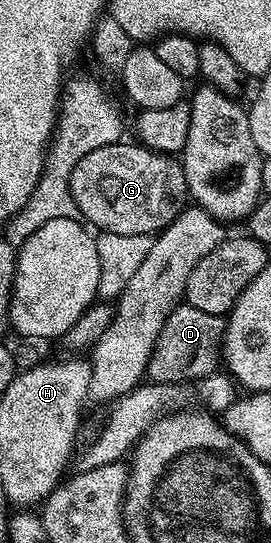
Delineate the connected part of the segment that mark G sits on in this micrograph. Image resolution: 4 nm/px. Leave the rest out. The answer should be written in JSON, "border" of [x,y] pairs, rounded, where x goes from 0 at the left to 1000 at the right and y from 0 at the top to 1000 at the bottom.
{"border":[[[487,262],[380,267],[380,274],[336,274],[317,285],[295,287],[277,313],[251,317],[255,339],[295,401],[347,420],[358,416],[362,427],[565,436],[616,414],[631,414],[631,407],[646,407],[646,400],[683,387],[697,366],[697,343],[664,298],[642,287],[554,278],[517,262]]]}

